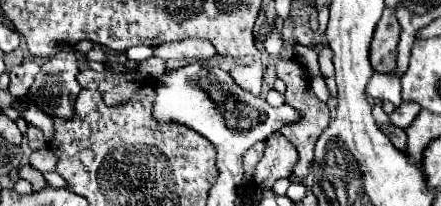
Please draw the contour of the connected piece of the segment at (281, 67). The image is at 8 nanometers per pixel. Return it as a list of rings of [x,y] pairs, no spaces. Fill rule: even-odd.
[[[293,57],[293,59],[281,59],[281,61],[277,61],[275,75],[277,75],[279,79],[283,79],[285,85],[287,85],[287,105],[291,105],[293,109],[297,109],[297,111],[301,113],[301,117],[299,117],[297,121],[283,125],[279,133],[281,133],[287,141],[291,141],[291,143],[295,145],[295,149],[297,149],[297,153],[299,153],[299,161],[297,161],[295,167],[293,167],[293,179],[295,179],[295,181],[303,181],[303,179],[309,175],[311,165],[313,165],[313,145],[315,145],[319,133],[321,133],[321,131],[327,127],[327,123],[329,123],[329,107],[327,107],[327,103],[321,103],[321,101],[315,97],[315,93],[313,93],[313,89],[311,89],[311,85],[309,85],[307,71],[305,71],[305,67],[303,67],[295,57]]]

